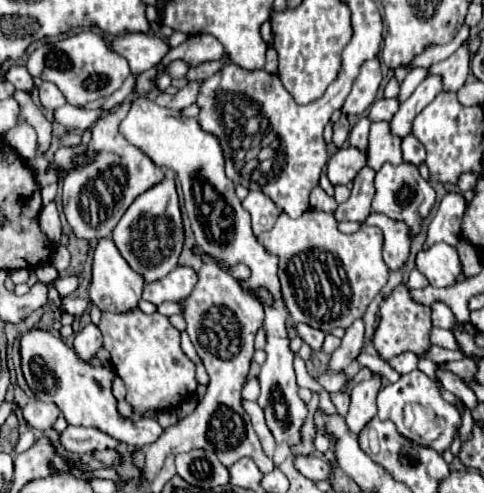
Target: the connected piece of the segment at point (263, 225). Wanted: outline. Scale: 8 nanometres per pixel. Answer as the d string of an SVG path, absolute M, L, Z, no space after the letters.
M251 190L247 194L247 198L243 200L243 208L251 214L251 224L253 224L255 236L271 230L277 220L277 214L279 214L279 210L271 202L271 198L267 198L263 192L257 192L257 190Z

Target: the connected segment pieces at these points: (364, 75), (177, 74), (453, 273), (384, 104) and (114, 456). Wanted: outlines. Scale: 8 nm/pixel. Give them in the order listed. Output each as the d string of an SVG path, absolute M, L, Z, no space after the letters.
M378 58L367 60L359 68L359 76L353 83L351 91L345 100L342 111L347 116L359 116L363 114L375 100L377 90L381 86L383 74Z
M175 60L175 62L171 62L169 66L165 66L163 70L169 70L169 74L171 74L173 78L185 78L189 66L187 66L183 60Z
M445 242L433 244L427 250L419 250L415 256L415 266L435 288L453 286L455 278L461 274L459 256L455 248Z
M379 98L371 108L379 108L379 120L391 120L399 110L397 98Z
M103 450L95 451L93 457L97 460L101 460L105 466L119 466L121 464L121 454L117 450Z

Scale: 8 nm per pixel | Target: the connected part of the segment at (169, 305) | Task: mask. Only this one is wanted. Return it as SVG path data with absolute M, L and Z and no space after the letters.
M165 302L165 304L159 306L159 312L165 314L165 316L173 316L173 314L181 314L183 316L183 310L185 310L183 302Z

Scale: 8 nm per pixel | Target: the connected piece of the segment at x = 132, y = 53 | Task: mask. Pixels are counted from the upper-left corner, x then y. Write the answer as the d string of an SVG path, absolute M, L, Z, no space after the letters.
M129 32L125 36L117 36L111 44L111 50L121 54L129 66L131 66L131 74L141 74L145 70L149 70L151 66L155 66L169 50L167 42L159 36L153 34L135 34Z

